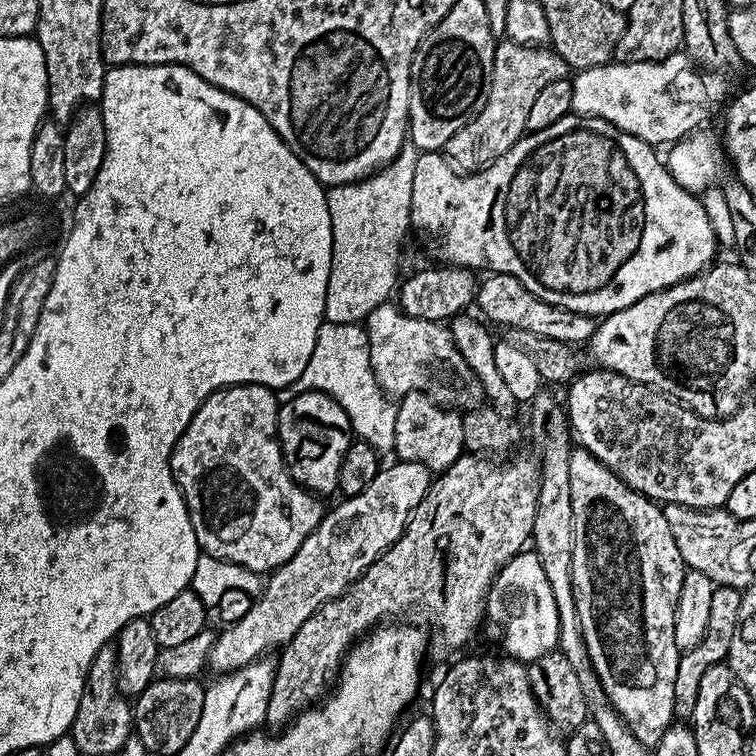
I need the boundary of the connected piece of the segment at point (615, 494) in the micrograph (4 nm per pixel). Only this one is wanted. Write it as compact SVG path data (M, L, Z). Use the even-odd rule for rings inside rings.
M577 447L570 458L570 502L574 502L574 562L572 563L572 585L574 600L578 606L578 622L582 630L582 638L586 642L586 650L614 710L630 726L634 738L642 742L650 750L655 749L656 743L666 734L666 730L674 723L674 674L678 674L681 648L674 642L674 620L676 607L682 594L682 582L686 571L670 525L664 517L664 509L657 501L649 500L641 492L635 492L625 484L619 476L614 475L598 458L594 458L585 448Z

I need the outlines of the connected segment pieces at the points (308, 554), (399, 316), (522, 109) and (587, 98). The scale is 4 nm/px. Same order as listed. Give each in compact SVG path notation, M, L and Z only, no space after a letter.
M397 459L396 464L381 467L378 474L370 481L370 486L362 490L362 494L354 494L341 499L336 509L325 511L318 527L309 534L306 542L298 546L298 550L289 558L282 567L275 569L267 577L262 591L253 599L250 606L250 614L242 618L242 622L227 625L217 635L216 642L210 650L208 658L209 669L213 673L223 674L233 672L236 668L246 666L251 660L259 660L273 648L279 649L290 642L294 634L298 634L298 628L310 614L314 614L328 600L340 596L356 579L375 562L381 554L402 534L402 530L408 525L408 519L418 510L418 502L426 498L428 488L434 482L434 473L431 468L418 462Z
M389 302L375 307L371 311L364 321L364 329L368 336L371 368L374 370L380 388L387 395L399 398L410 392L422 392L431 397L436 404L451 408L466 408L483 399L483 384L480 383L476 372L453 341L451 331L443 323L435 320L410 318L409 315L401 311L399 305Z
M509 39L497 43L486 106L482 106L480 113L469 124L462 126L462 130L458 130L450 142L446 142L443 155L464 174L481 171L502 158L502 154L506 154L514 142L526 135L526 117L530 115L534 98L538 98L549 82L565 79L569 72L568 64L551 47L516 44Z
M684 52L650 63L609 62L581 69L572 80L572 109L577 115L604 117L650 145L673 144L701 127L726 94L721 73L706 72L700 78L693 69Z

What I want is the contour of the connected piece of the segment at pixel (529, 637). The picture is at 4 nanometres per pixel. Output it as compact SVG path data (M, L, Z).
M522 551L502 566L488 591L486 616L504 631L503 651L513 660L531 662L559 645L558 606L554 604L554 590L546 580L546 570L542 570L536 551Z

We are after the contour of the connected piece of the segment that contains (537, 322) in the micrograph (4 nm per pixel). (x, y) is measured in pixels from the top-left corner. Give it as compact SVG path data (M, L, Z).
M493 272L485 277L485 280L483 277L479 281L474 304L477 309L480 307L479 315L490 324L492 322L511 330L533 332L573 346L583 345L596 332L597 321L593 317L559 308L550 302L542 302L542 298L530 294L530 290L526 290L526 286L522 286L522 282L510 274Z

